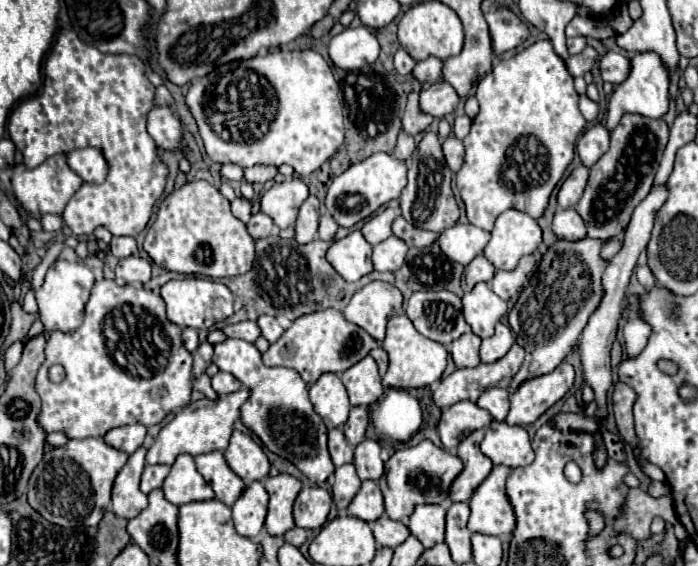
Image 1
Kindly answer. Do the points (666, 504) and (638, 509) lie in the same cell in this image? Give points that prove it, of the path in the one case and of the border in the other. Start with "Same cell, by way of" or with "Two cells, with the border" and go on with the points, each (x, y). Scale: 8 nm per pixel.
Same cell, by way of (652, 509)

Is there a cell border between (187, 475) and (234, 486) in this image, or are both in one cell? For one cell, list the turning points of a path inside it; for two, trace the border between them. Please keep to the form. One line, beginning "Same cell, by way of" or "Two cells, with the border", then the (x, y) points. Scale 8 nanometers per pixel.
Two cells, with the border (194, 458), (198, 473), (212, 487), (215, 498)

